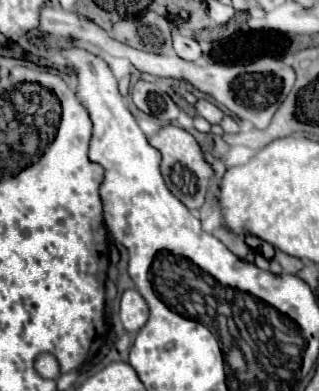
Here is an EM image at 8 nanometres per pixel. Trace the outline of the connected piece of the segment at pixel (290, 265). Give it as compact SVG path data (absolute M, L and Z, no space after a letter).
M277 251L277 253L275 253L275 259L281 263L283 271L287 271L287 273L293 273L293 275L295 275L299 269L303 269L303 261L301 261L301 259L291 257L291 255L283 253L283 251Z

